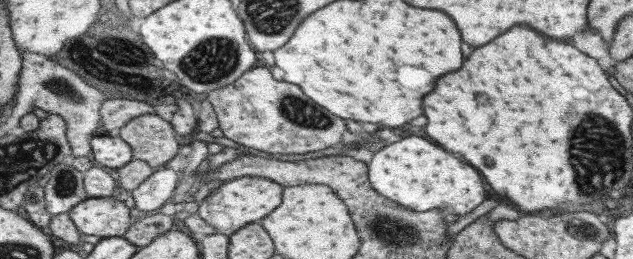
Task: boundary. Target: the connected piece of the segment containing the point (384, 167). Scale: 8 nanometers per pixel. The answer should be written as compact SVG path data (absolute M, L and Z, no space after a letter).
M399 133L377 149L369 160L367 176L371 188L379 195L417 212L451 208L451 214L461 216L485 198L483 180L477 170L441 146L410 134Z

